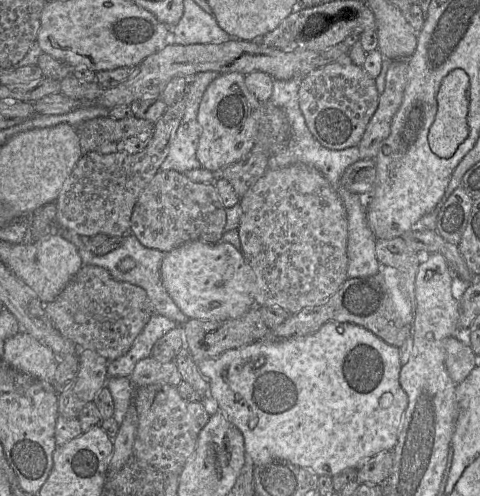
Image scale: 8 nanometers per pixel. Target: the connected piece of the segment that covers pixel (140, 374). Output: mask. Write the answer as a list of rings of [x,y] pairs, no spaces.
[[[152,357],[139,361],[129,380],[134,390],[151,384],[169,384],[178,387],[183,382],[175,361],[161,363]]]

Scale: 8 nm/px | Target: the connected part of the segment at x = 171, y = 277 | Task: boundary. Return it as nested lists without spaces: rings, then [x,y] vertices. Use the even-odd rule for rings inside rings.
[[[191,241],[166,253],[161,264],[162,283],[189,319],[223,321],[241,317],[252,309],[255,274],[241,250],[220,241]]]

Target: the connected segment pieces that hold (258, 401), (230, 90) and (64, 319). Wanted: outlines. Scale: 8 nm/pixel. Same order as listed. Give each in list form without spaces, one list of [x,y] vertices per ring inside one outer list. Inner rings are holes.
[[[327,322],[316,332],[284,340],[281,342],[254,341],[250,344],[230,349],[216,358],[197,363],[198,369],[210,387],[210,399],[233,424],[244,438],[245,453],[254,465],[273,459],[282,459],[302,467],[318,476],[333,476],[348,468],[358,468],[368,459],[385,450],[393,450],[397,444],[404,413],[408,406],[408,396],[400,385],[399,377],[402,364],[399,348],[387,344],[369,330],[351,323]]]
[[[221,73],[209,84],[197,115],[197,120],[201,125],[197,159],[203,168],[218,174],[224,167],[240,161],[252,150],[257,138],[258,110],[261,104],[246,87],[245,75],[242,73]]]
[[[84,265],[45,310],[53,325],[79,349],[93,350],[109,362],[126,354],[155,314],[146,291],[114,279],[108,270]]]

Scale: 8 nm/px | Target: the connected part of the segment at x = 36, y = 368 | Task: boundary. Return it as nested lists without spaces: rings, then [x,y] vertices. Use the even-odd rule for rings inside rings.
[[[22,329],[5,341],[3,362],[53,386],[59,361],[51,349]]]

